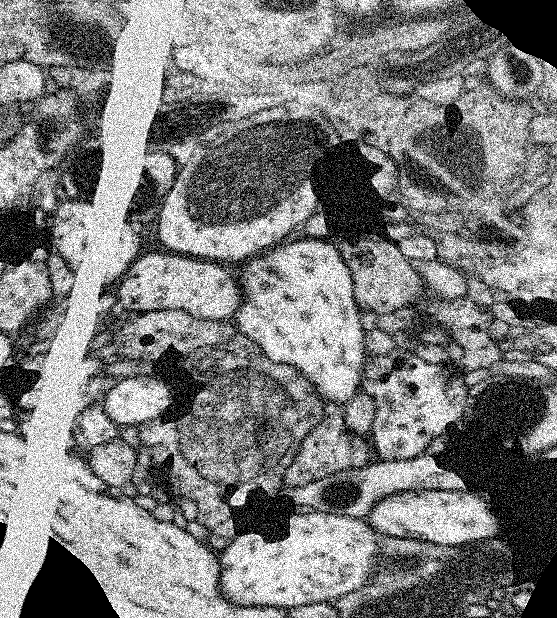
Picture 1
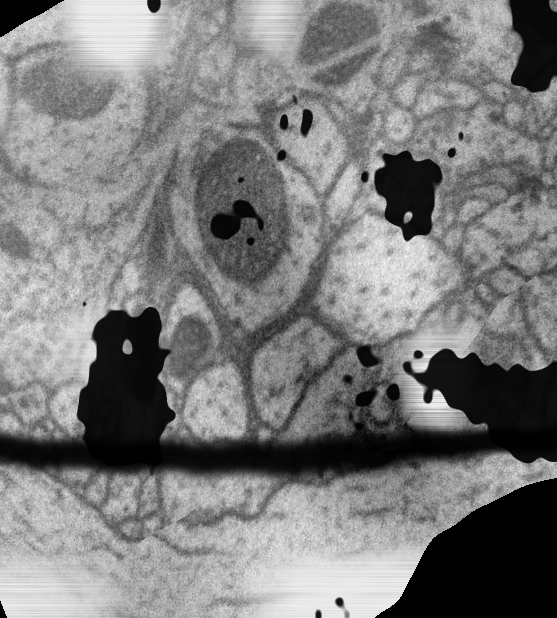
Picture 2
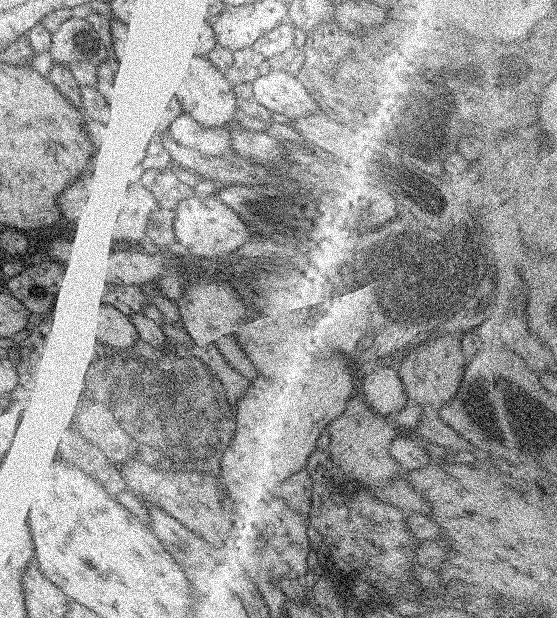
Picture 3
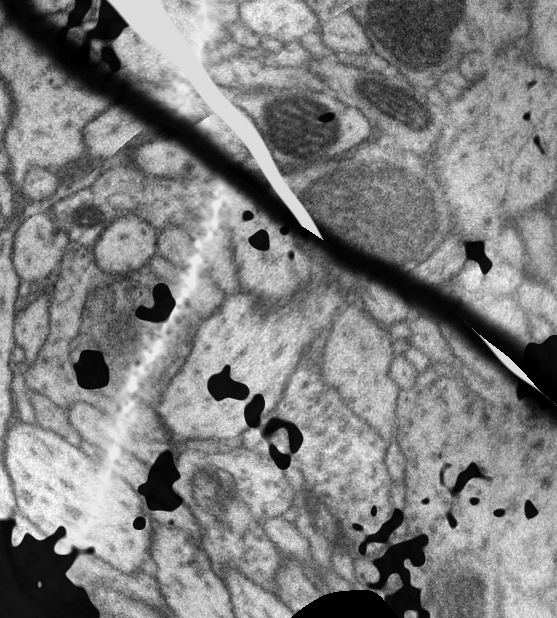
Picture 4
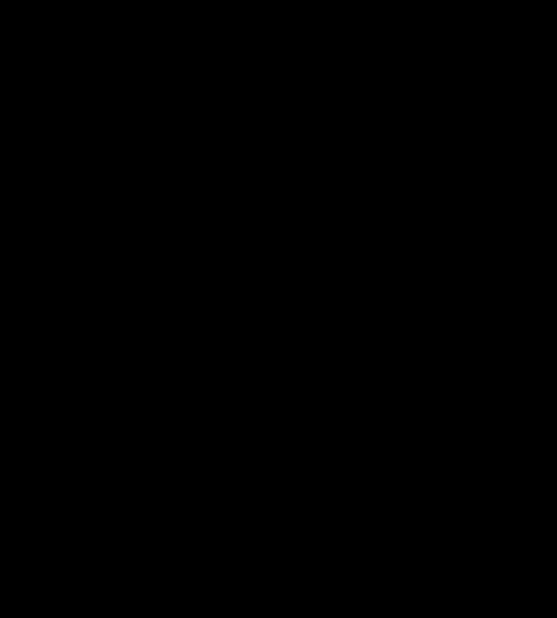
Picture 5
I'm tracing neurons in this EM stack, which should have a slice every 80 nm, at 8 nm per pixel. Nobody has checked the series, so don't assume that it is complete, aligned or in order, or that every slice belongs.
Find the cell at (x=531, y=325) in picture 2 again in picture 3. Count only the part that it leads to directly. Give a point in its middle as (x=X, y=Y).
(x=199, y=502)

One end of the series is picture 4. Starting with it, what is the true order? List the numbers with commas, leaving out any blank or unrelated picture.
4, 3, 1, 2

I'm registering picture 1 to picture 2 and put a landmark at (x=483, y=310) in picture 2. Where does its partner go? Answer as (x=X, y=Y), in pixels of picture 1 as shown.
(x=324, y=409)

